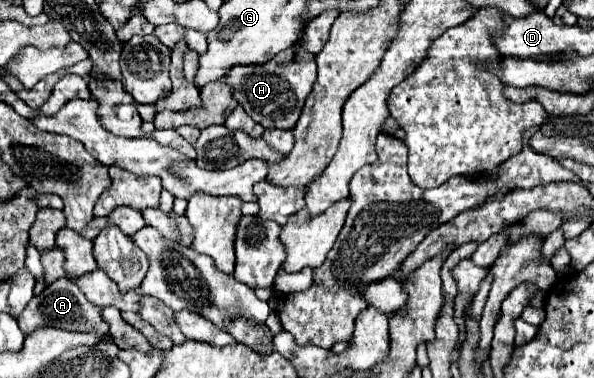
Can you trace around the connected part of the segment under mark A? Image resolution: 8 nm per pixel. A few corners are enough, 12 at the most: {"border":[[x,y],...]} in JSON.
{"border":[[69,279],[35,295],[17,319],[39,327],[107,333],[101,307]]}

